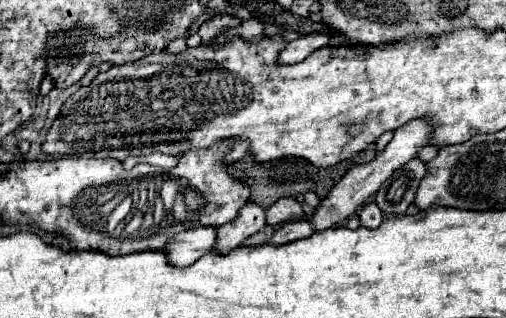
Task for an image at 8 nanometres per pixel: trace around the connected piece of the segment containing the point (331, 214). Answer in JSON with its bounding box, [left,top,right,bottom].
[310,118,434,232]

